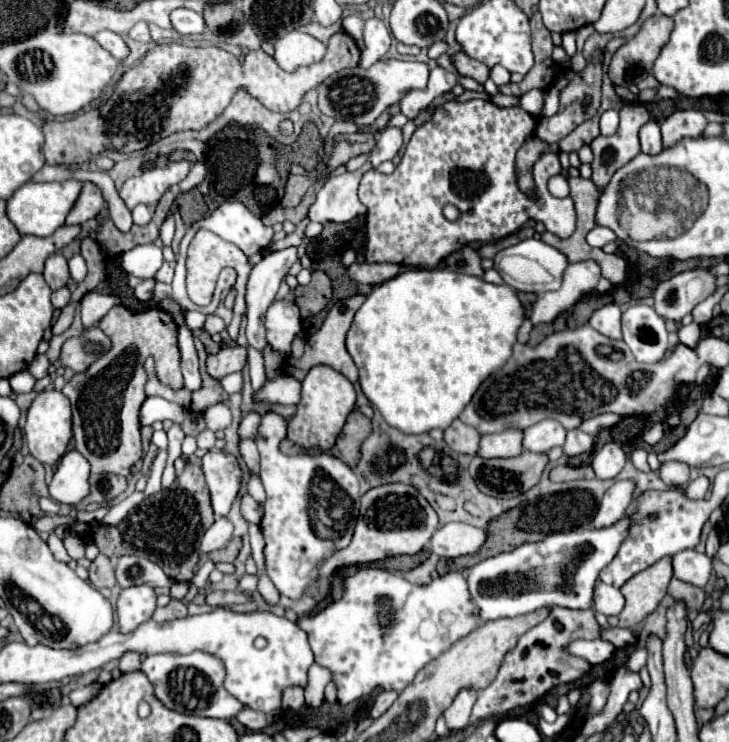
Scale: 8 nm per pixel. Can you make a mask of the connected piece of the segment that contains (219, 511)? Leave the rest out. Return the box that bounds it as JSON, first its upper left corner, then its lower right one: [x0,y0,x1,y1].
[201,453,243,515]

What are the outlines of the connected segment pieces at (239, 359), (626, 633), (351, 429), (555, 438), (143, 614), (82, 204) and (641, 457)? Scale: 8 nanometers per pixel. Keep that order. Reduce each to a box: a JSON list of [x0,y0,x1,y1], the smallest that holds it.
[[207,347,247,375],[603,627,635,647],[329,409,373,467],[523,419,565,453],[117,585,157,633],[67,183,103,225],[631,449,651,471]]

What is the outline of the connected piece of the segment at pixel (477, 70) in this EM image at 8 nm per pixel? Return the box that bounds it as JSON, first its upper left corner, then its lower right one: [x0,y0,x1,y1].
[453,53,491,83]

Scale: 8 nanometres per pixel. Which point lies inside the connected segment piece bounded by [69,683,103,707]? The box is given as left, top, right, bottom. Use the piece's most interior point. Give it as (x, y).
(83, 695)

